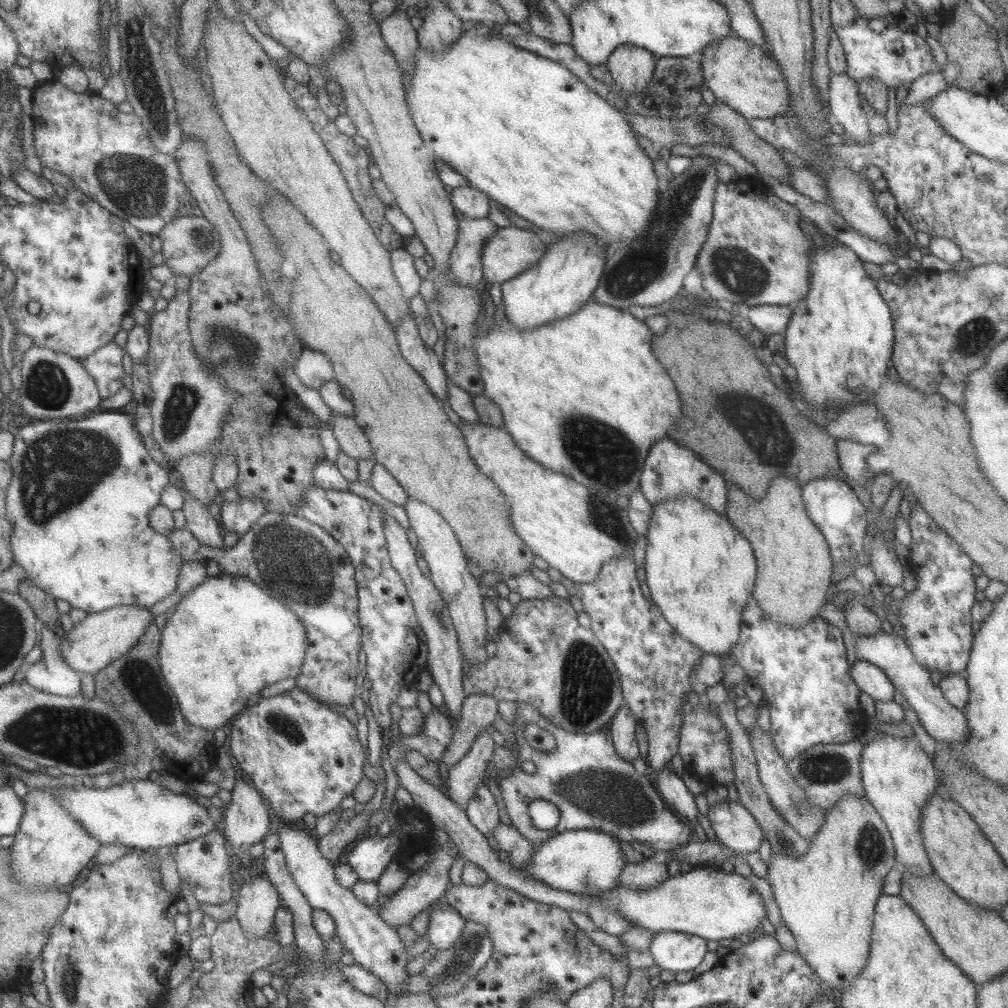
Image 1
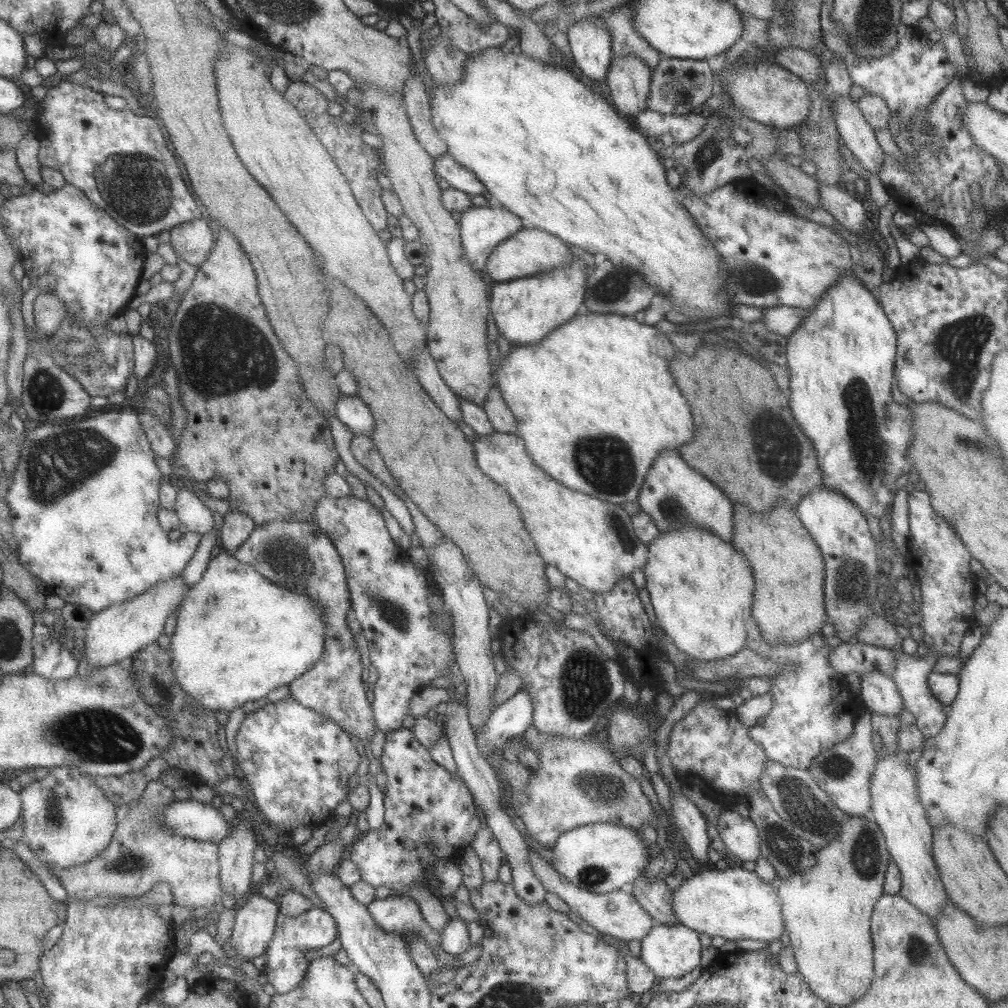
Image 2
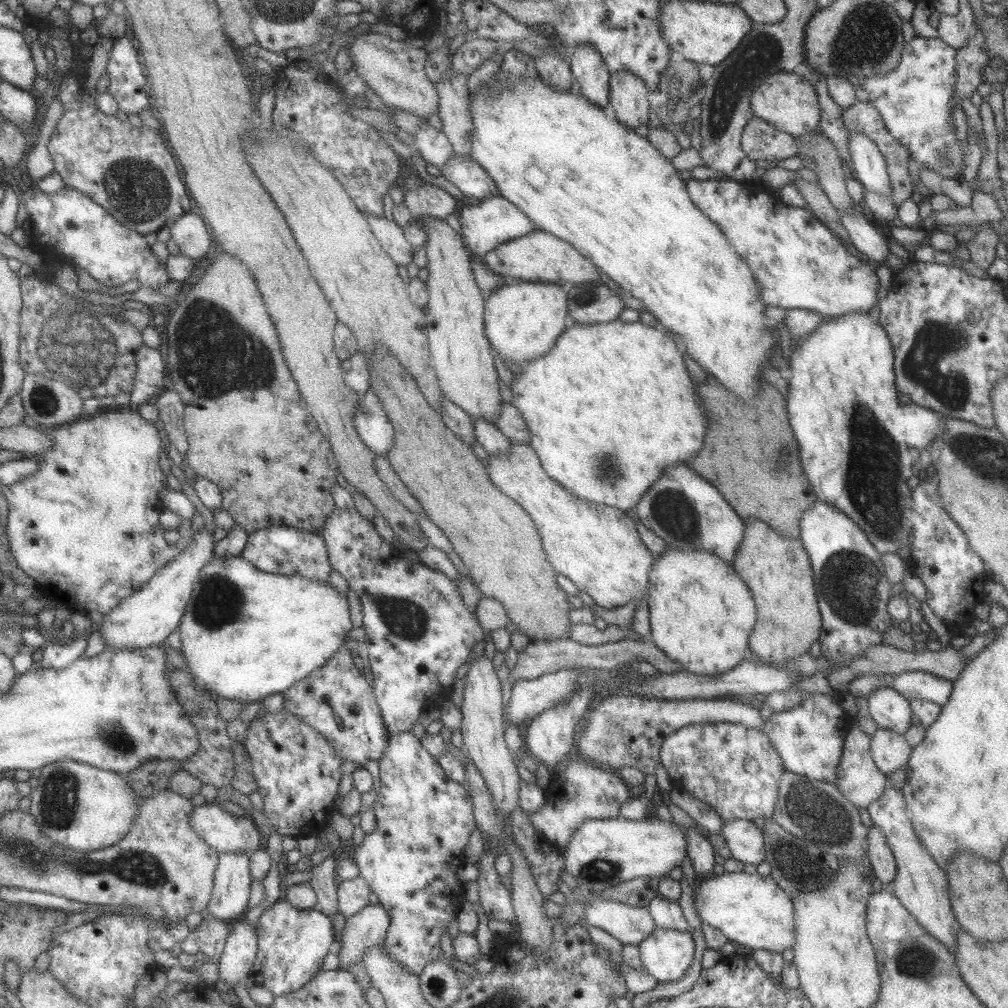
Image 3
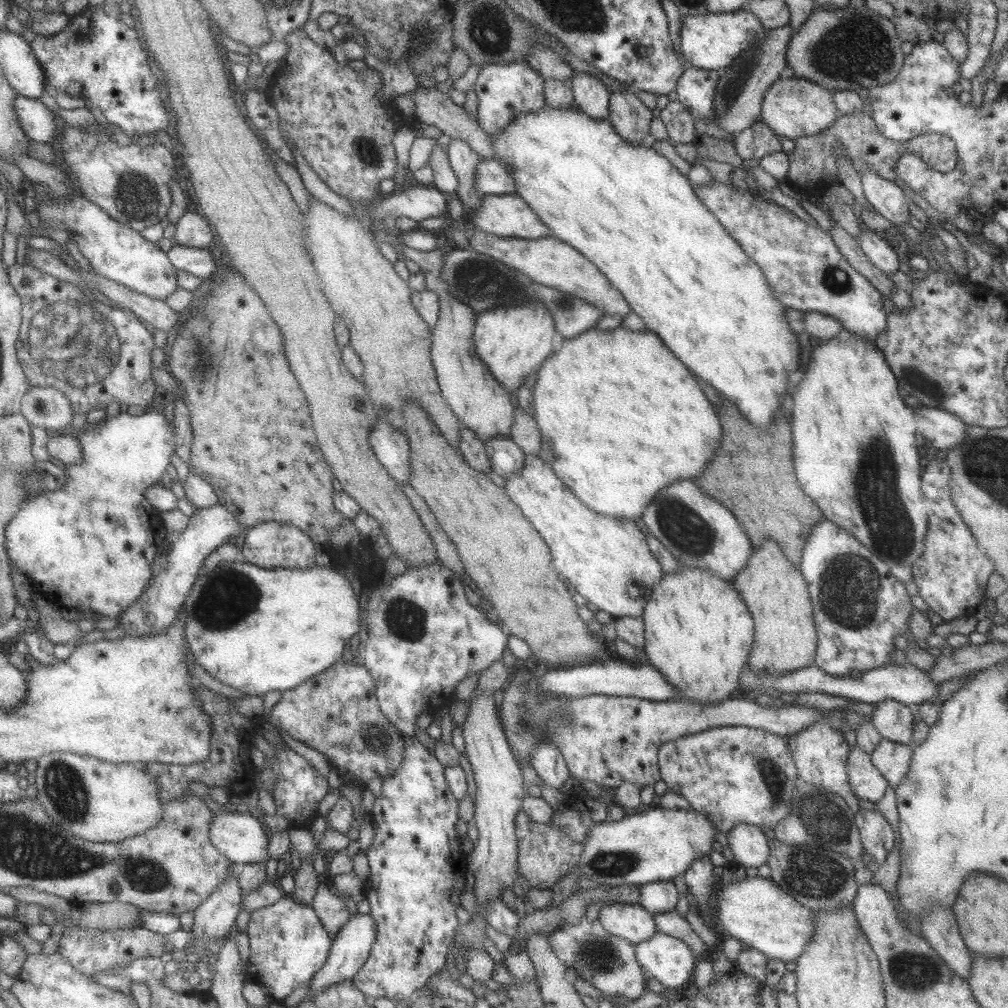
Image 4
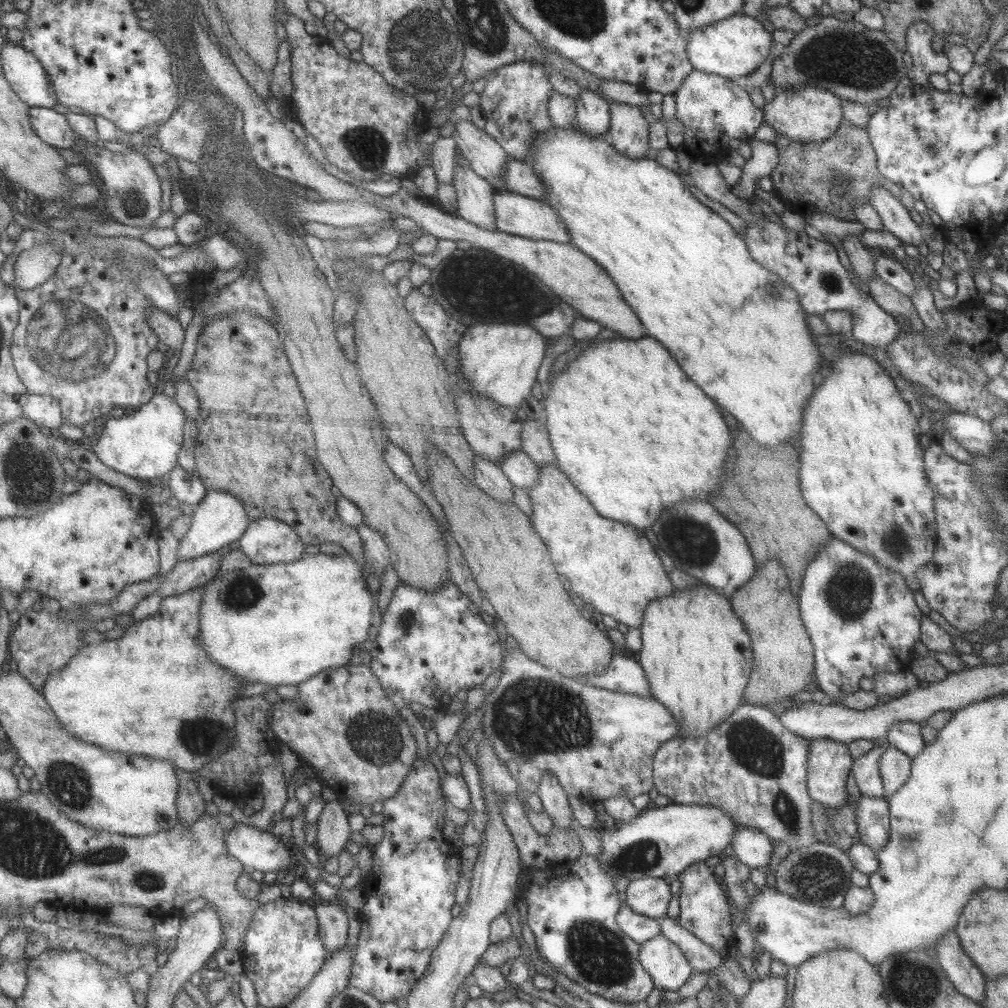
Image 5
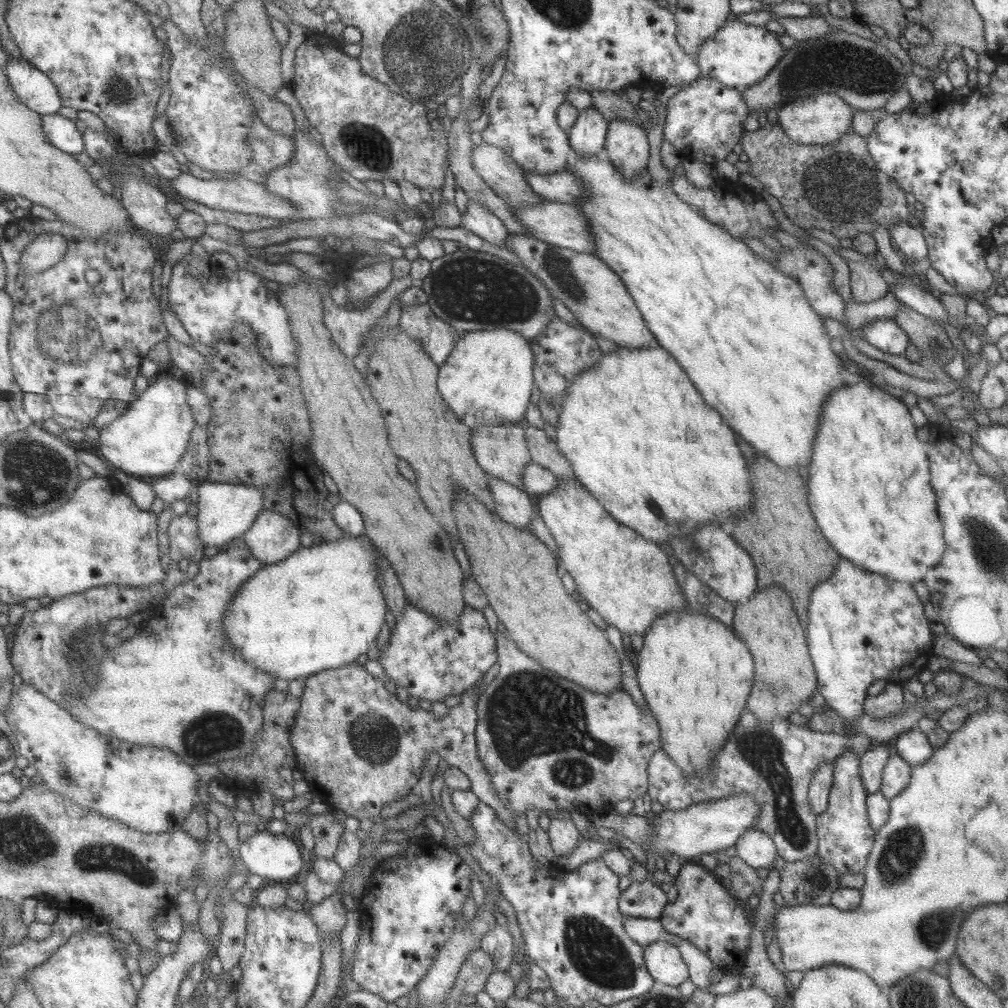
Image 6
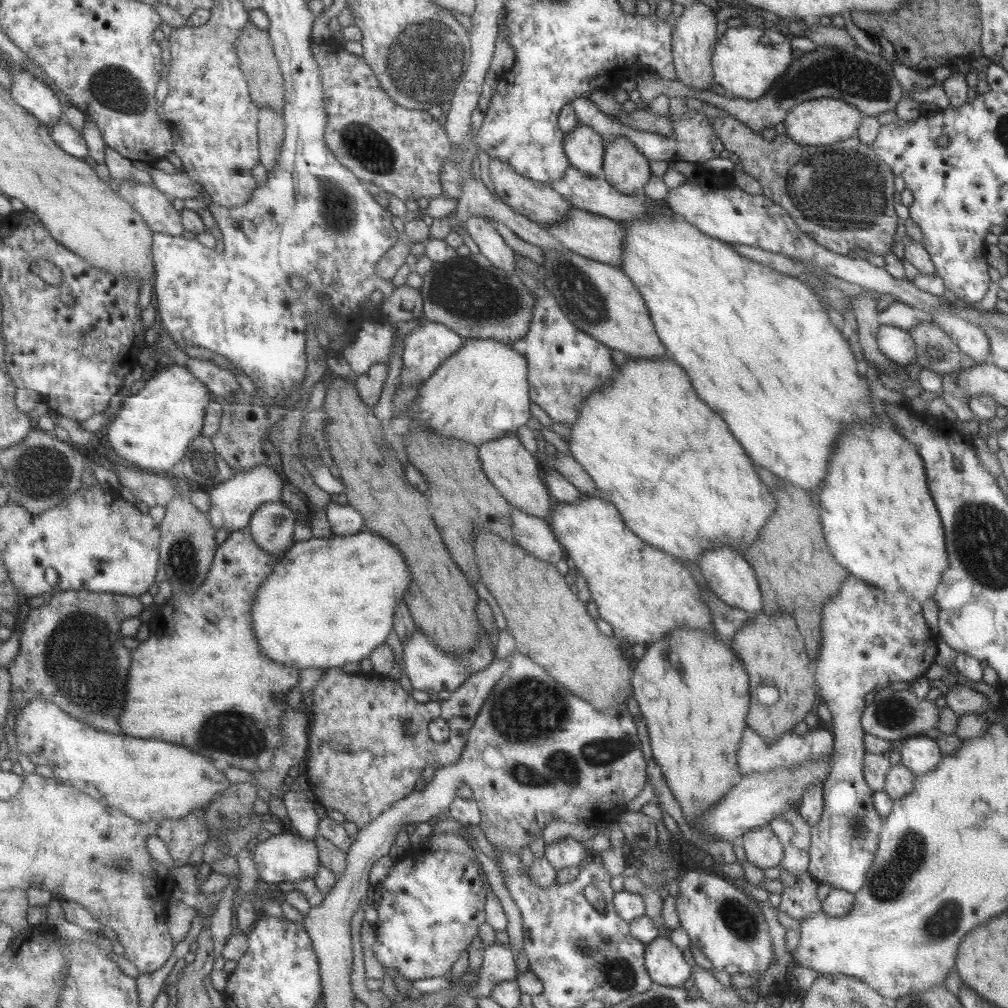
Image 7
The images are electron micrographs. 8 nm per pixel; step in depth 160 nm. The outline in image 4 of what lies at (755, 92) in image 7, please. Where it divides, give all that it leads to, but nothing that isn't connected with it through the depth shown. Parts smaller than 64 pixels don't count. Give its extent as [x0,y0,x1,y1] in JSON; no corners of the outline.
[679,8,767,71]

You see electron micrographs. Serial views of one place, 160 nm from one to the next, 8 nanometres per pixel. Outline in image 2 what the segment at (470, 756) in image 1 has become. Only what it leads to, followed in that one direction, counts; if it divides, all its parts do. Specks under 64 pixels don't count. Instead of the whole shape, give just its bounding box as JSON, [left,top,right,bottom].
[475,690,532,756]

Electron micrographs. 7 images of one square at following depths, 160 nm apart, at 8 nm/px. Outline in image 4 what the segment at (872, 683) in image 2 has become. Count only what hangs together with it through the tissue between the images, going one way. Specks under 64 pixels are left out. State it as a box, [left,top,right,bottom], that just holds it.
[870,700,914,745]

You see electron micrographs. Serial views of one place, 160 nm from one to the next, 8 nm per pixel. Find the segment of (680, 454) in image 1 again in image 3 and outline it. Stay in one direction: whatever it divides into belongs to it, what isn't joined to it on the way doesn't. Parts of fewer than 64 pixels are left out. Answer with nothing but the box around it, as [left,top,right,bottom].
[636,463,744,562]

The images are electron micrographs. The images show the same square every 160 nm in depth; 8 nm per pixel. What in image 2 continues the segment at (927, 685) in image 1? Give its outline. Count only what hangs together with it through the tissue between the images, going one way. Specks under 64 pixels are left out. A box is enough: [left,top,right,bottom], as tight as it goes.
[892,648,949,738]

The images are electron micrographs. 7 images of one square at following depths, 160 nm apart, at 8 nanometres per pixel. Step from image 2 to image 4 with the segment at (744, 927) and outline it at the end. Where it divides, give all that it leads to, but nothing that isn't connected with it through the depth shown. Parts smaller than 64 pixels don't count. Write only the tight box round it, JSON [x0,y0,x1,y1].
[712,876,814,963]

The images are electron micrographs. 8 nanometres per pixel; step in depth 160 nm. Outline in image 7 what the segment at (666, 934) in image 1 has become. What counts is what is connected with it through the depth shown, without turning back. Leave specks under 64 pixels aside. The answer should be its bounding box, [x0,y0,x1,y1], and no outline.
[644,937,692,987]

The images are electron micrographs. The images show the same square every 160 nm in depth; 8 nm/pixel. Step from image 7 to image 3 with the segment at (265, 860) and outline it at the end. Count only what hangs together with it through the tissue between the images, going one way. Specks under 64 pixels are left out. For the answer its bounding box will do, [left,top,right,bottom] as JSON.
[192,803,265,853]

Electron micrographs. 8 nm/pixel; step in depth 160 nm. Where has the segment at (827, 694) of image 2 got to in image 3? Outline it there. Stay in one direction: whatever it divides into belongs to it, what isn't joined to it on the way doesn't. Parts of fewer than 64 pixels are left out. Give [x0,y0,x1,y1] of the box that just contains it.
[759,691,851,785]

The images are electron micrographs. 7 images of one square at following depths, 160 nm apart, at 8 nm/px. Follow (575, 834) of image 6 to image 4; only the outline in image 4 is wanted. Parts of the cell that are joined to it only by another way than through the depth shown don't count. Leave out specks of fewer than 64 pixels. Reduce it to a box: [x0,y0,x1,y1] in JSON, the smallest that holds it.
[530,742,570,789]

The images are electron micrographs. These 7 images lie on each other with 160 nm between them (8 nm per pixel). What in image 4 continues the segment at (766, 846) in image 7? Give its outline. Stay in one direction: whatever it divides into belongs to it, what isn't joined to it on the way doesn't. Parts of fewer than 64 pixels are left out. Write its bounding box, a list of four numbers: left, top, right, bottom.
[726,823,769,868]

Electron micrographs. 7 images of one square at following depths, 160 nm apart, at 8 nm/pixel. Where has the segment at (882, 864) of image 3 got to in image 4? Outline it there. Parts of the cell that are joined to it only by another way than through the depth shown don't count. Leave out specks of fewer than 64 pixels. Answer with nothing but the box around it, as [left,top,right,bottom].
[854,809,895,865]

